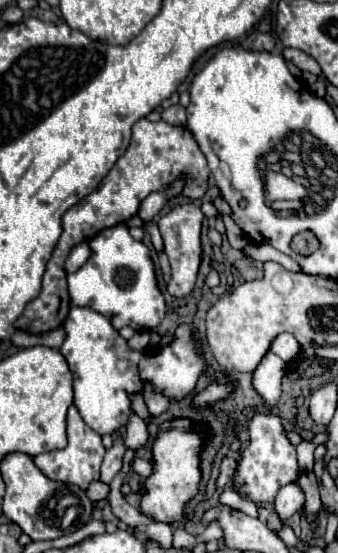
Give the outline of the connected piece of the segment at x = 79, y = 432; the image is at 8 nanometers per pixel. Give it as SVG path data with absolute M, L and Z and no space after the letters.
M74 406L68 408L66 428L68 428L68 446L62 448L62 450L52 450L52 452L44 452L44 454L34 456L34 464L50 480L58 480L58 482L64 482L64 484L76 484L78 488L86 490L92 480L98 480L100 464L102 464L102 458L104 458L106 450L102 446L100 436L94 434L94 430L90 430L84 424L84 420L80 418L80 414L78 414L78 410Z

